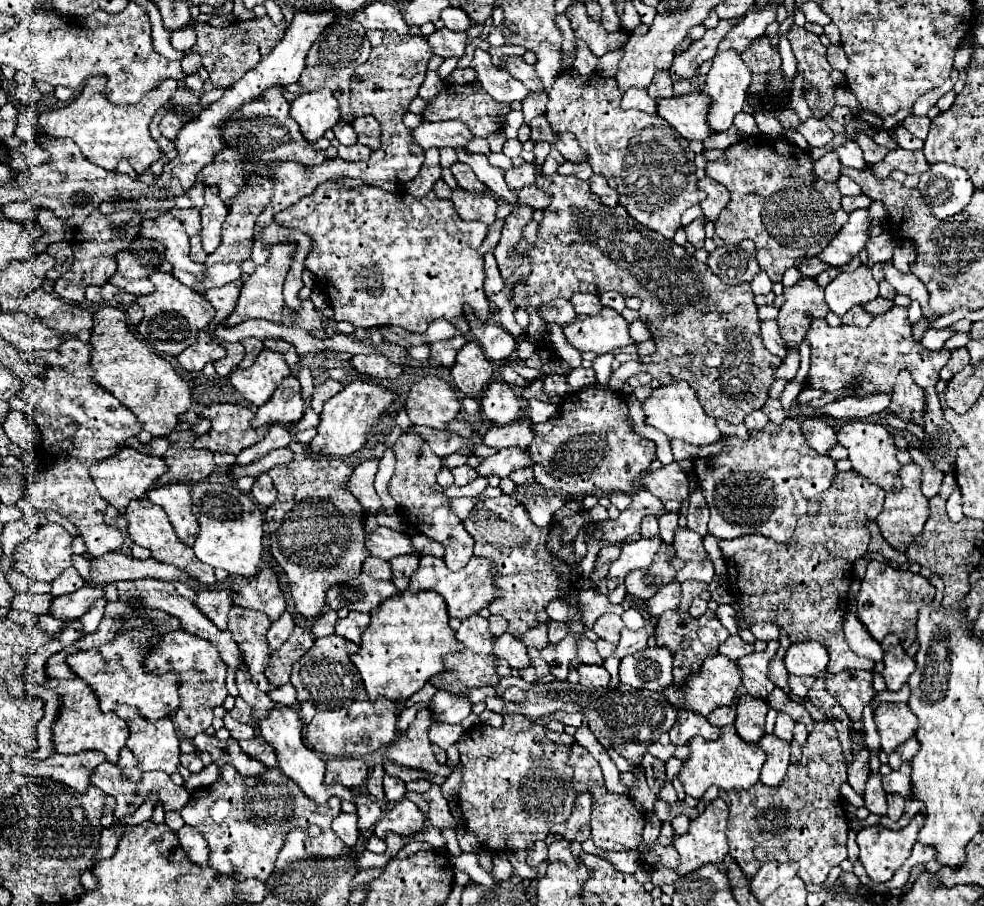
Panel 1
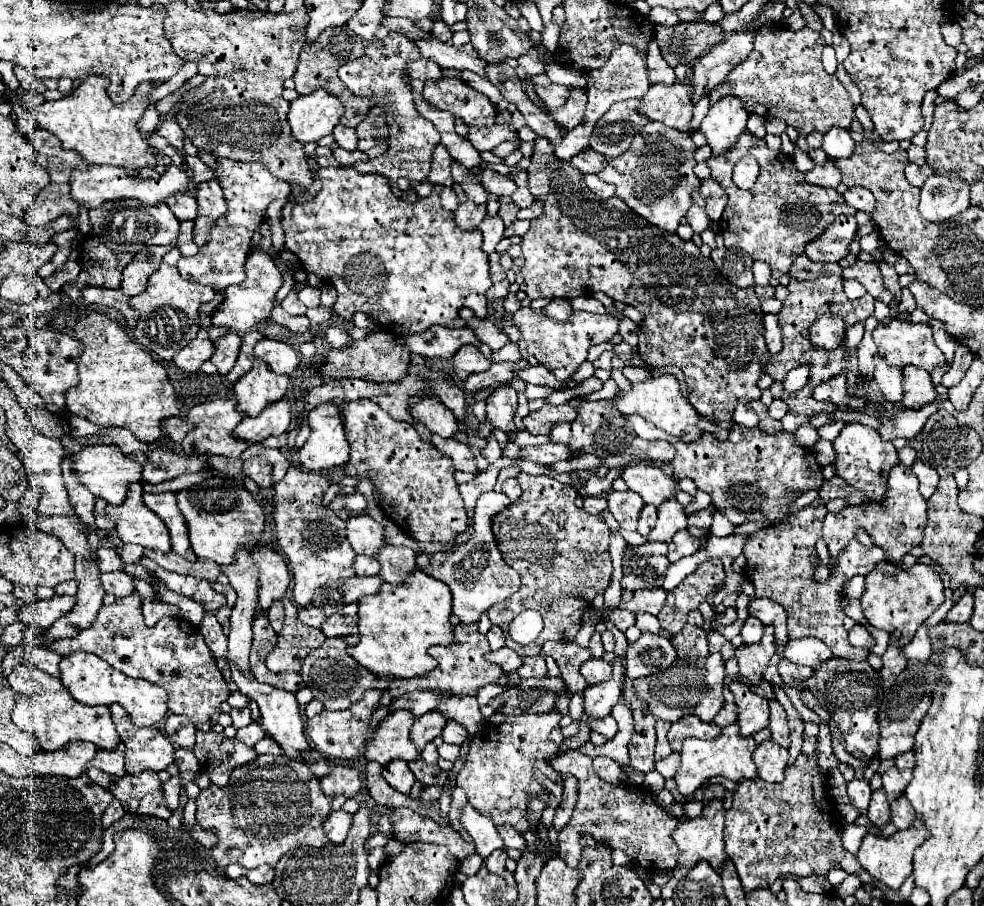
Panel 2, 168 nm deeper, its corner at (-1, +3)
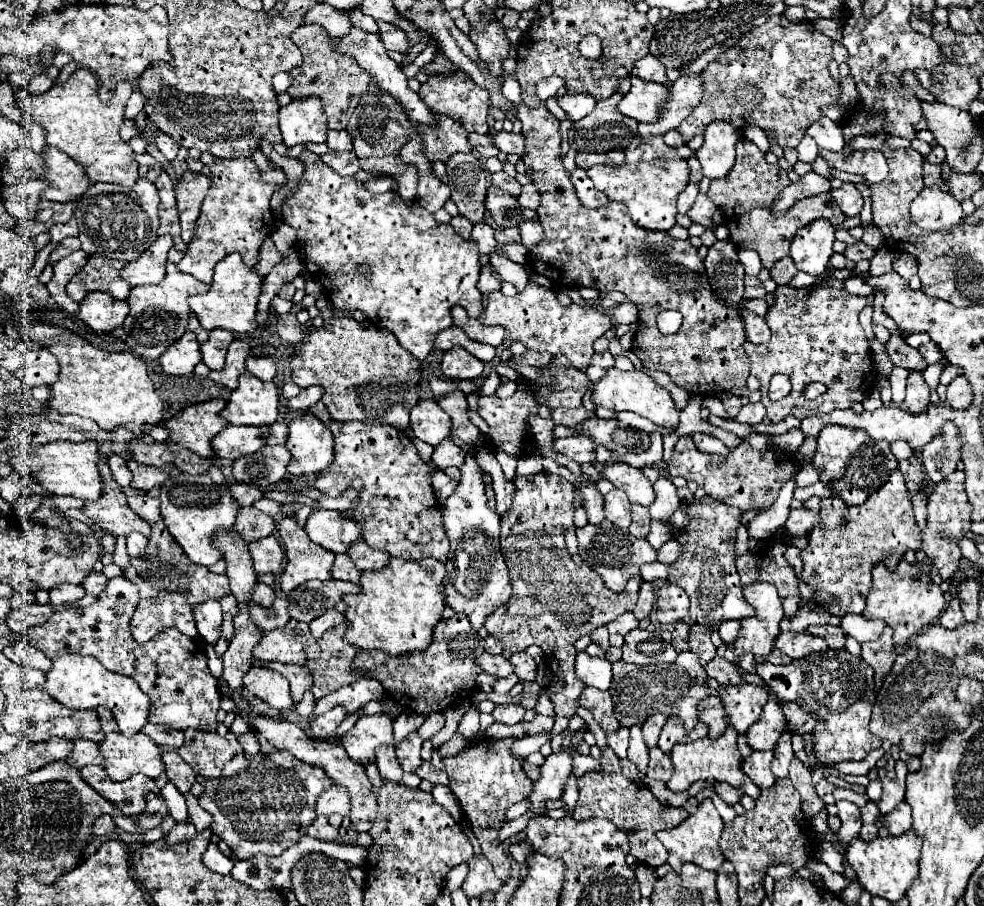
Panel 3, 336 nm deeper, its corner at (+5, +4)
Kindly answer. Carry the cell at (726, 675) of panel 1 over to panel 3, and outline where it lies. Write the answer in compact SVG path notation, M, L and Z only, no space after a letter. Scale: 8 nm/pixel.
M685 651L677 655L675 663L657 663L657 665L629 665L625 661L613 663L613 679L617 681L617 689L613 693L615 717L623 727L641 725L645 717L655 713L677 715L683 719L685 729L693 729L699 721L697 705L705 697L709 697L709 677L705 677L705 667L697 661L693 651Z

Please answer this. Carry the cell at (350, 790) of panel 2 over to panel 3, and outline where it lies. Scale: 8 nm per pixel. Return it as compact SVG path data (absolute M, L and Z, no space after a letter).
M331 785L325 793L319 795L317 799L317 815L349 815L349 791L343 785Z

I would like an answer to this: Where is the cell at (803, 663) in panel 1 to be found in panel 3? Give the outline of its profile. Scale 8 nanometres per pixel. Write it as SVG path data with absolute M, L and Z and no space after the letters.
M779 633L779 637L775 639L775 647L781 649L791 659L801 659L809 653L827 649L821 637L815 637L809 633Z

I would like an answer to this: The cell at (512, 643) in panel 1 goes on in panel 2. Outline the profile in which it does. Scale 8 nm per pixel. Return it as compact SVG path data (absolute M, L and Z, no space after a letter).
M503 646L501 650L497 652L489 652L487 654L487 660L493 662L493 664L499 664L505 672L515 672L519 666L521 666L521 656L517 656L511 648Z

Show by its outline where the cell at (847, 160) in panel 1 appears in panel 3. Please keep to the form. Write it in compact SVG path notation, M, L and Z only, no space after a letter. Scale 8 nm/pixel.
M821 117L819 121L815 121L807 133L817 141L817 145L821 149L829 149L829 151L841 151L845 147L845 139L843 139L843 133L841 133L841 125L827 119L827 117Z

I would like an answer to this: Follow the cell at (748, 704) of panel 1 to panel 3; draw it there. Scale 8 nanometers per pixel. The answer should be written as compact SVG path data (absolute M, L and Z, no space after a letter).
M751 683L723 685L719 689L719 697L727 709L729 723L737 733L745 733L745 729L761 717L761 709L769 699L763 687Z

